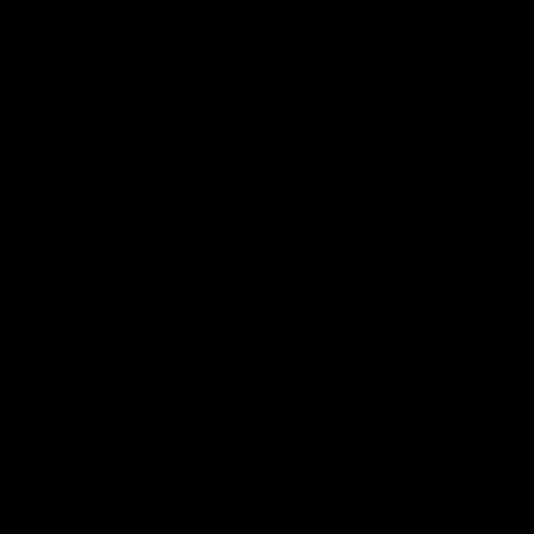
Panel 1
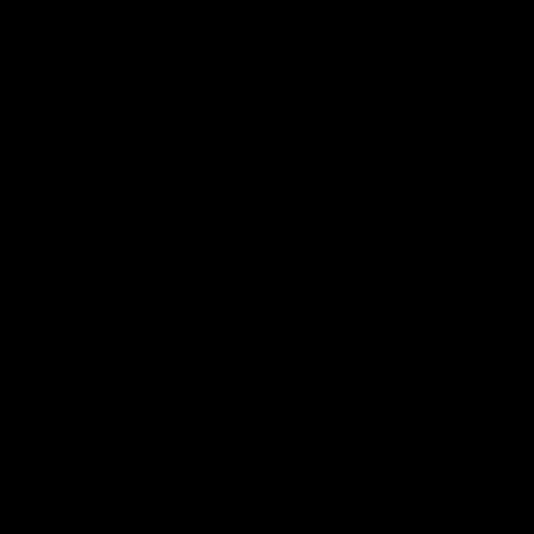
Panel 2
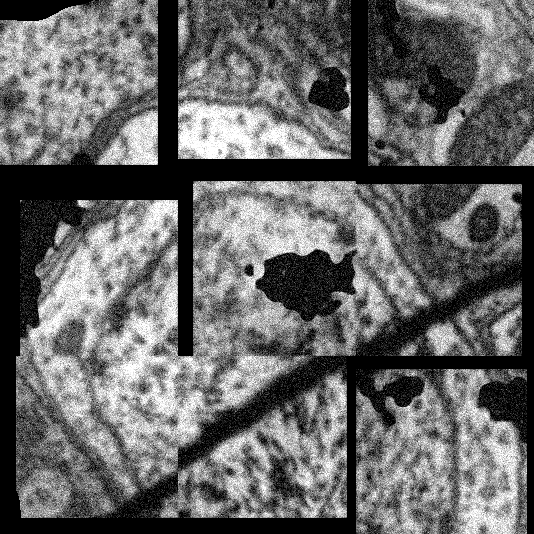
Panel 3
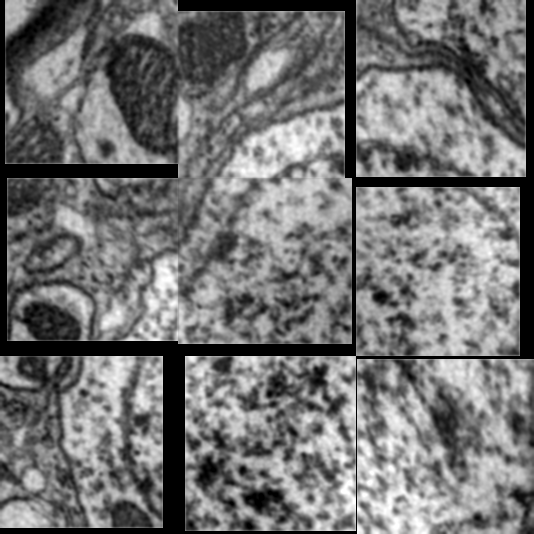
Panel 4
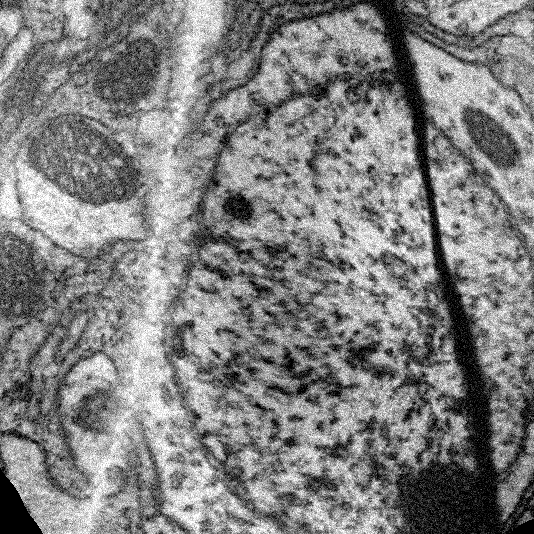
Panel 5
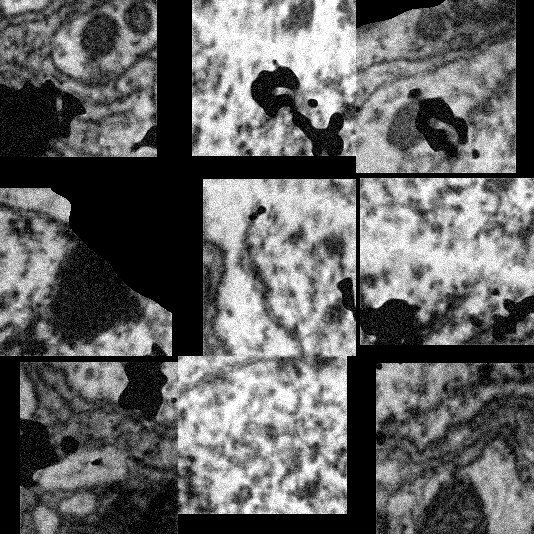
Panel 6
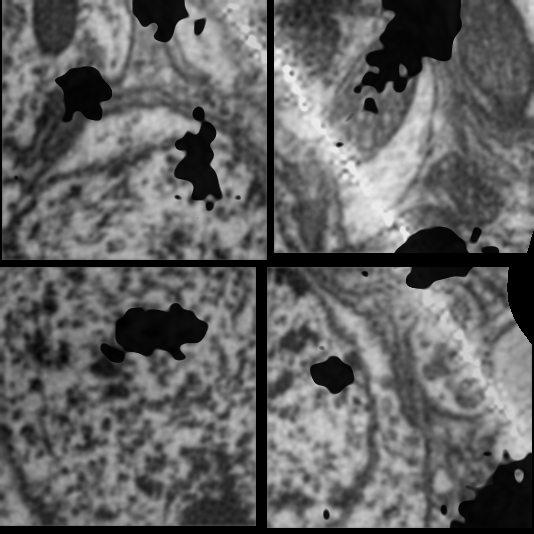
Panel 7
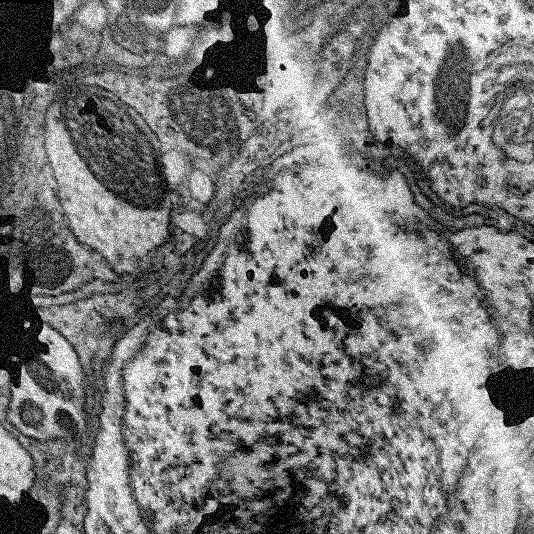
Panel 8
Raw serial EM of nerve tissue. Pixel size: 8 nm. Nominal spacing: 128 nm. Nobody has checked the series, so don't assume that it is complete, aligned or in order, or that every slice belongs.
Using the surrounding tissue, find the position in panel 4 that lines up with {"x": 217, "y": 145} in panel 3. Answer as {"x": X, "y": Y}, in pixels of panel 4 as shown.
{"x": 379, "y": 113}

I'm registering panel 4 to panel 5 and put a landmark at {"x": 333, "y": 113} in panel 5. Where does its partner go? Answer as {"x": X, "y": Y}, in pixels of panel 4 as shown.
{"x": 393, "y": 195}

